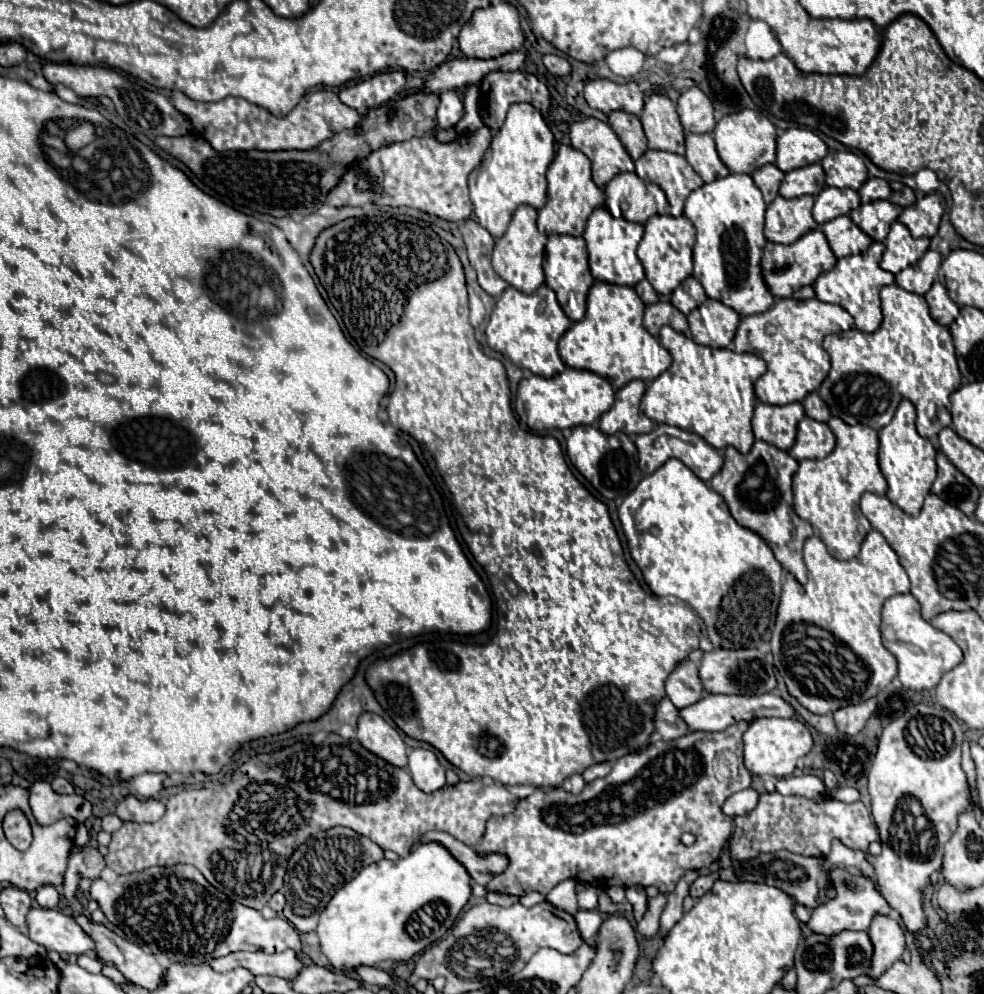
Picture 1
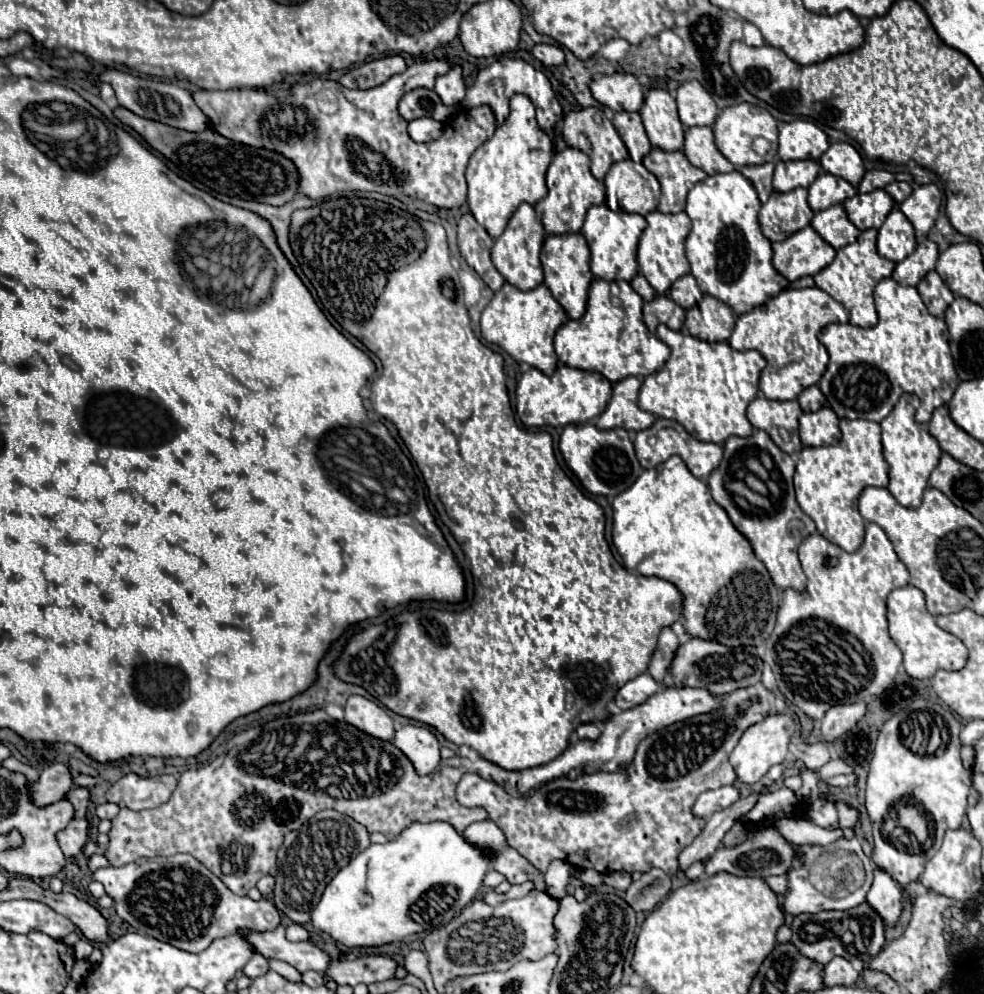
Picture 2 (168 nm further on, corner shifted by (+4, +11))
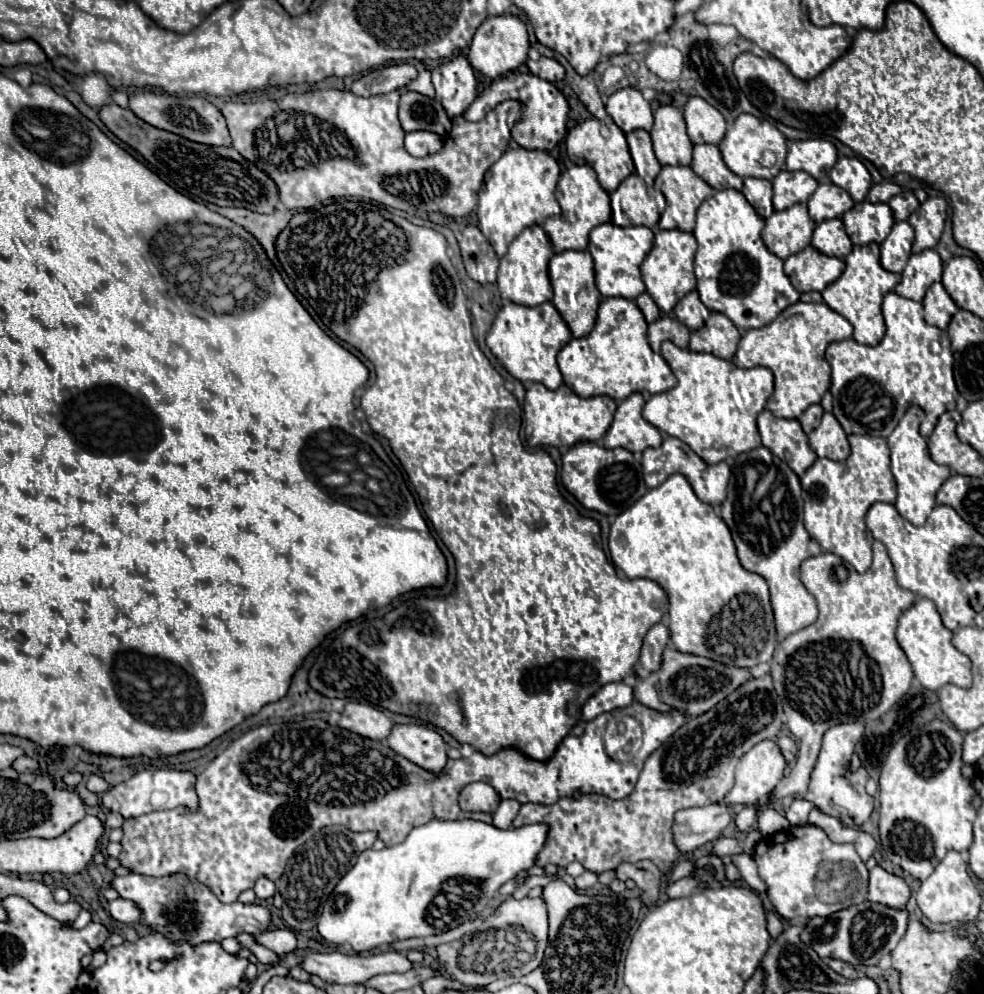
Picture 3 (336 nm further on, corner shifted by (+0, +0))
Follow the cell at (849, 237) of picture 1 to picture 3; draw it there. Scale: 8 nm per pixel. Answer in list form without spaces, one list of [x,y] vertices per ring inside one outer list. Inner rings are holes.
[[[839,218],[823,220],[821,224],[817,224],[813,238],[811,238],[811,246],[815,250],[819,250],[827,256],[835,256],[835,258],[845,258],[853,250],[853,244]]]

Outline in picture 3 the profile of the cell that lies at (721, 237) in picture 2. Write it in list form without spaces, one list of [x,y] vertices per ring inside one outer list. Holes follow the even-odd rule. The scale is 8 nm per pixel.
[[[729,188],[729,190],[719,190],[719,192],[715,192],[715,194],[713,194],[709,200],[705,200],[705,202],[699,206],[699,210],[697,210],[697,226],[695,226],[695,230],[693,230],[693,234],[695,234],[695,238],[697,238],[697,254],[695,254],[697,292],[699,292],[699,296],[701,296],[701,302],[707,306],[707,310],[725,314],[741,332],[743,332],[743,330],[751,330],[751,328],[763,328],[763,326],[767,326],[767,324],[769,324],[771,320],[775,320],[787,306],[791,306],[791,304],[795,304],[795,302],[799,300],[799,292],[793,288],[793,284],[789,282],[787,274],[783,272],[783,260],[777,258],[775,254],[771,254],[771,252],[765,248],[763,240],[761,240],[763,224],[765,224],[765,220],[751,208],[751,204],[745,200],[745,196],[743,196],[741,192],[737,192],[737,190],[731,190],[731,188]]]

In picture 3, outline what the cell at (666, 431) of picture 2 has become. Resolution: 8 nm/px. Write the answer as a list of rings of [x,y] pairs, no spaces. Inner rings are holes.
[[[665,438],[659,448],[647,448],[643,452],[643,478],[649,488],[657,488],[671,474],[683,474],[689,480],[697,498],[705,504],[719,506],[723,502],[723,496],[727,496],[727,482],[729,482],[729,474],[731,474],[727,462],[707,464],[679,438]]]

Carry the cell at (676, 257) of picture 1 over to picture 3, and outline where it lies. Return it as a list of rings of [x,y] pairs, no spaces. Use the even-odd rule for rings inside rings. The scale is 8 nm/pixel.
[[[659,230],[655,234],[655,246],[647,254],[641,264],[641,276],[647,286],[647,294],[655,300],[661,312],[671,312],[675,304],[691,290],[695,290],[695,274],[693,274],[693,256],[697,250],[697,240],[689,232],[681,230]]]

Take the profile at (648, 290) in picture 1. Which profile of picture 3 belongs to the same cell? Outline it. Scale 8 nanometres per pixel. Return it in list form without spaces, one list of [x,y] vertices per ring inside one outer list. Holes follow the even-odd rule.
[[[643,292],[635,302],[637,302],[637,306],[639,306],[639,310],[643,312],[643,316],[645,316],[647,322],[657,320],[657,318],[661,316],[661,310],[657,308],[657,304],[653,302],[653,298],[651,298],[647,292]]]

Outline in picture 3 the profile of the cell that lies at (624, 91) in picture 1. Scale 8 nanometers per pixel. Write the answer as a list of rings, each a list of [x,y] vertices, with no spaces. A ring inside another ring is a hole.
[[[623,88],[611,94],[607,100],[607,114],[619,128],[623,128],[623,132],[639,128],[649,132],[653,126],[651,106],[637,88]]]

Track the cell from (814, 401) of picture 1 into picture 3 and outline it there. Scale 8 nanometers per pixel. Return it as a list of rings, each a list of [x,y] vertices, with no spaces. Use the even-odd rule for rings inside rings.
[[[813,404],[813,406],[809,406],[809,408],[801,414],[801,418],[799,418],[799,422],[801,422],[801,426],[803,426],[803,432],[809,434],[811,430],[815,430],[815,428],[819,426],[821,416],[823,416],[823,408],[821,408],[821,404]]]

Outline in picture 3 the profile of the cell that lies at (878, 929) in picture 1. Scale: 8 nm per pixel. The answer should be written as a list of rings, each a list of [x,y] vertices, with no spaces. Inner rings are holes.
[[[875,866],[869,870],[869,892],[867,900],[887,904],[891,908],[905,908],[911,898],[911,890],[905,878]]]

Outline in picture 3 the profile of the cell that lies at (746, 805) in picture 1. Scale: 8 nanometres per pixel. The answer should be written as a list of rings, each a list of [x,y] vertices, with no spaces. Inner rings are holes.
[[[723,804],[679,810],[673,820],[675,846],[681,854],[691,854],[693,850],[713,842],[729,822],[729,808]]]

